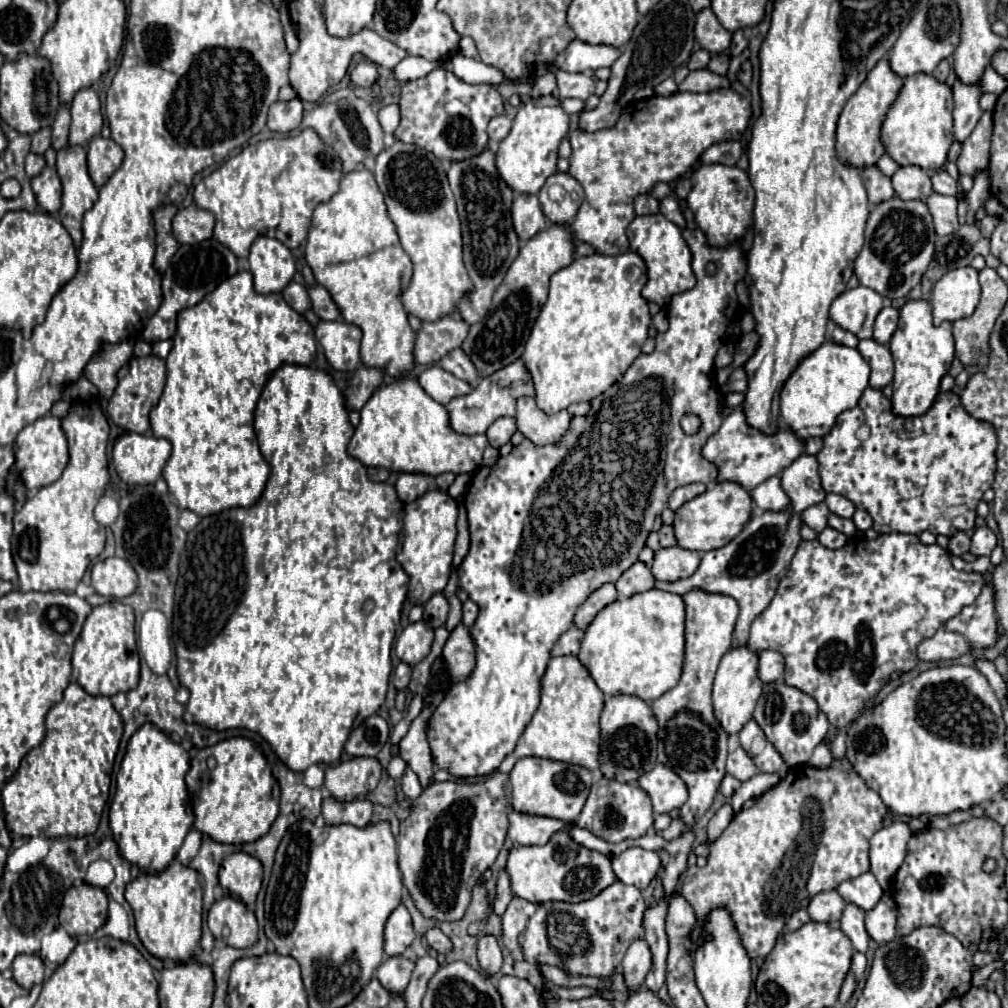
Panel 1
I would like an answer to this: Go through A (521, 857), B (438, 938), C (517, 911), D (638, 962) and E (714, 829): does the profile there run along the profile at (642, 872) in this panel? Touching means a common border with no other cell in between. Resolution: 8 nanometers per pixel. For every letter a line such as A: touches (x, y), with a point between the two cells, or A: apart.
A: touches (612, 869)
B: apart
C: touches (629, 884)
D: apart
E: apart

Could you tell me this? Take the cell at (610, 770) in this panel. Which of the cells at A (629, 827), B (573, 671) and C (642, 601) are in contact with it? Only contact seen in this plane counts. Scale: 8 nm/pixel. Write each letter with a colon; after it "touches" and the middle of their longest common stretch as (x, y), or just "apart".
A: touches (617, 780)
B: touches (599, 733)
C: touches (629, 694)

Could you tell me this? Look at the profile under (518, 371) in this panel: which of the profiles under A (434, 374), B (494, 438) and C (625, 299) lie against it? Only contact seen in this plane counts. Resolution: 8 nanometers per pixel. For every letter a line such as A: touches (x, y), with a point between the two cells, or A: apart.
A: touches (461, 394)
B: touches (497, 418)
C: touches (530, 373)

